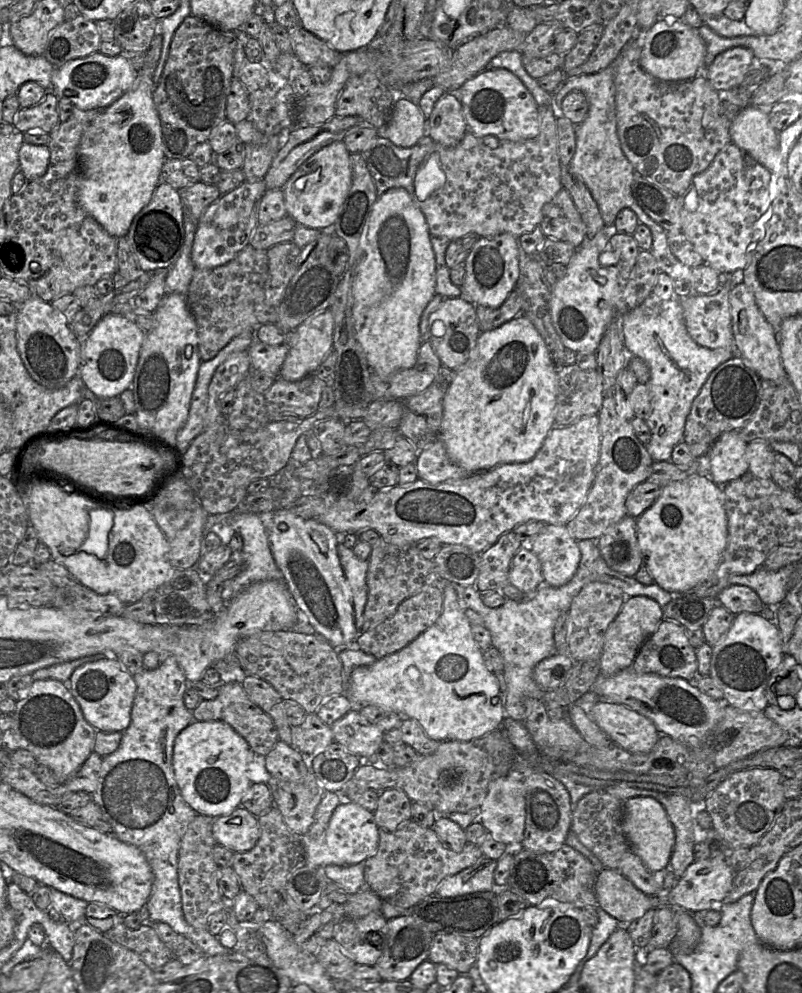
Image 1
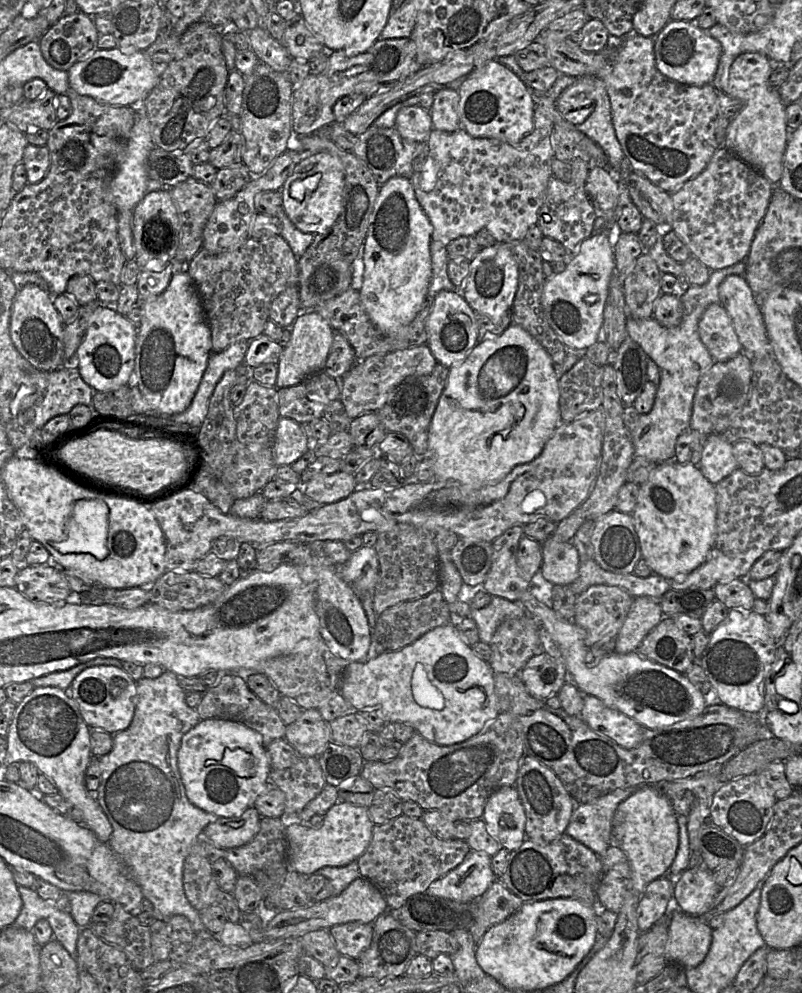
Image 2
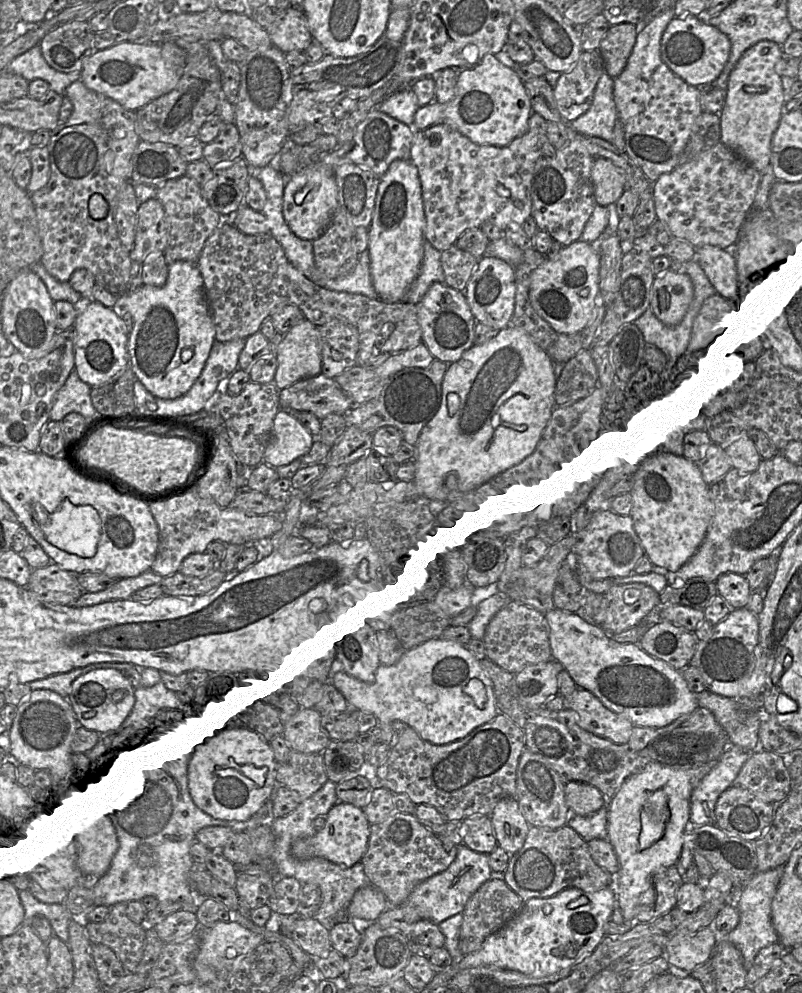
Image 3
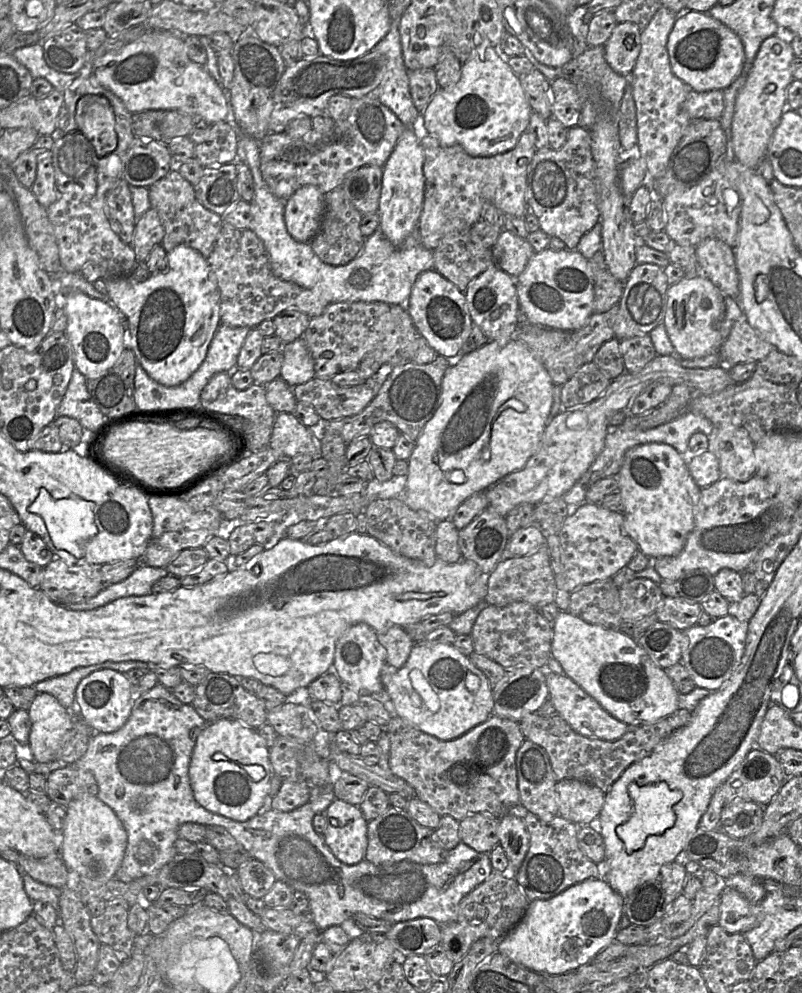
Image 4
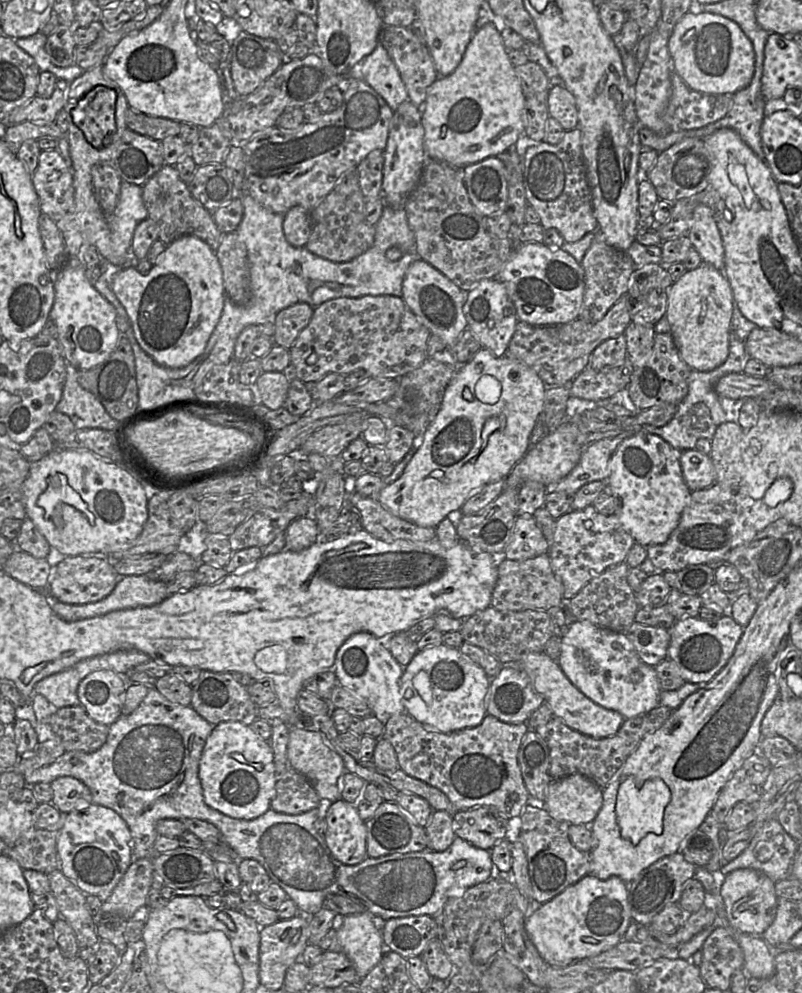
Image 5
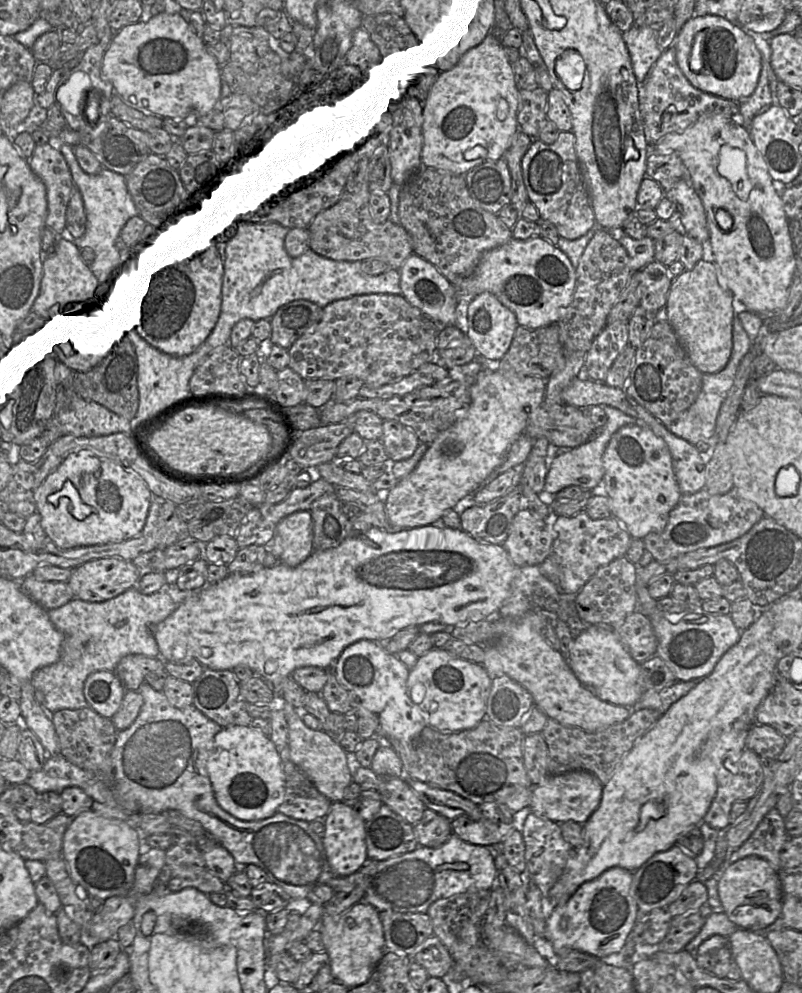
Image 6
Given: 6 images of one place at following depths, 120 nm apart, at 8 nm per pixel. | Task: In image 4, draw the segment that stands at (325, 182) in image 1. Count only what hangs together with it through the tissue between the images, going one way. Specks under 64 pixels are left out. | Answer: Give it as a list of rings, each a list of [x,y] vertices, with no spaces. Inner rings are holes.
[[[313,185],[302,186],[285,202],[284,222],[289,235],[310,243],[319,232],[325,213],[325,194]]]

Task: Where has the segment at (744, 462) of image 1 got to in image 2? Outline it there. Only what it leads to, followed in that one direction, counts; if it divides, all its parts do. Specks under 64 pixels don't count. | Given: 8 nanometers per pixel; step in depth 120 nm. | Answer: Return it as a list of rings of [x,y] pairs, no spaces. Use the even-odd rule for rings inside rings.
[[[717,434],[706,436],[699,462],[699,469],[704,477],[716,485],[738,468],[733,455],[733,444]]]

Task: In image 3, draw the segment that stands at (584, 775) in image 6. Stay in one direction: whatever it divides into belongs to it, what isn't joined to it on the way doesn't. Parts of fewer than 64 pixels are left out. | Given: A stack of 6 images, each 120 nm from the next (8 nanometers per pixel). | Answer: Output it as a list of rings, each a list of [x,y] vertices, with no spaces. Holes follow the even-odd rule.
[[[571,781],[565,784],[565,800],[571,815],[589,816],[607,804],[607,798],[588,783]]]

